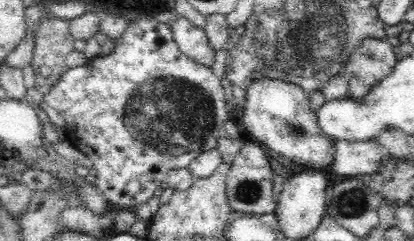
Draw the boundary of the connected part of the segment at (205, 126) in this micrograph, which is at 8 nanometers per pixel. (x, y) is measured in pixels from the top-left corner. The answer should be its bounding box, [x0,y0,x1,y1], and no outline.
[43,17,232,208]

